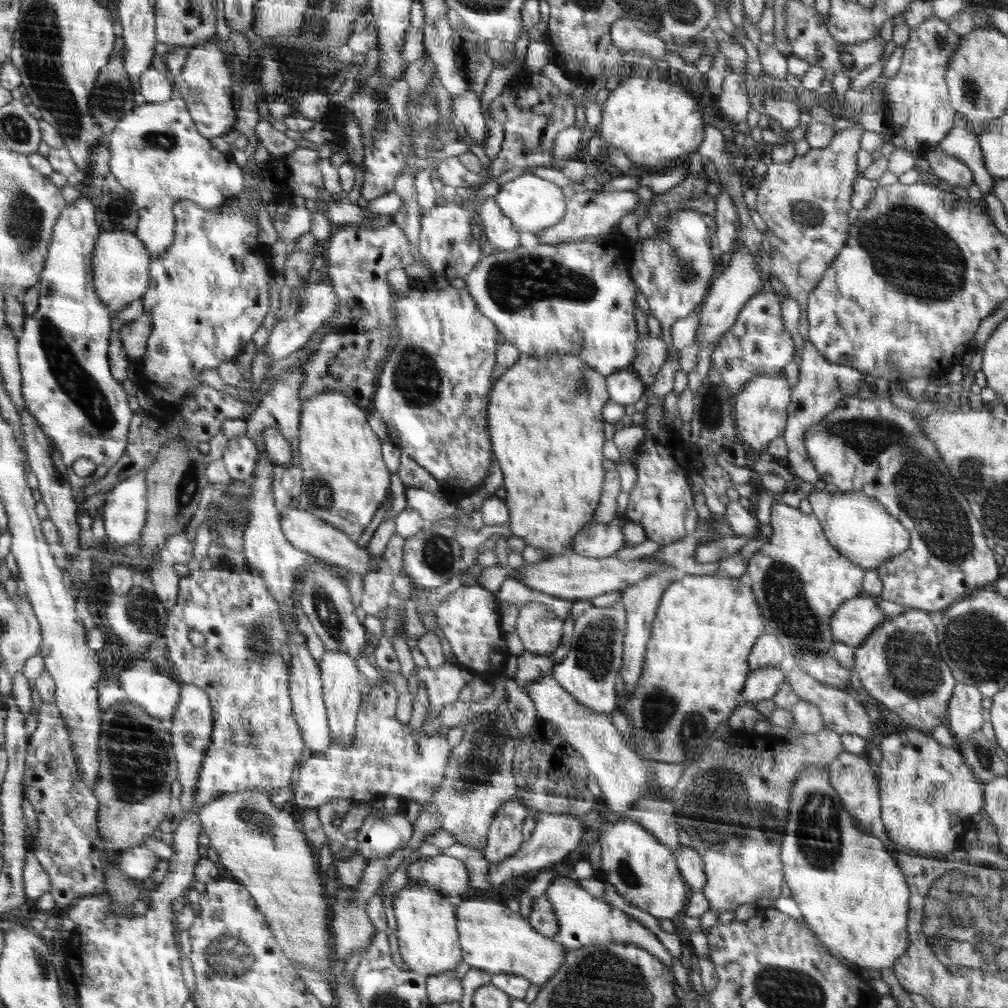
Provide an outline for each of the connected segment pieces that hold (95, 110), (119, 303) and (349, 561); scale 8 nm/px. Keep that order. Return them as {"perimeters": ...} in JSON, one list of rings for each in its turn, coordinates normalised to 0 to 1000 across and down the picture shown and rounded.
{"perimeters":[[[[121,52],[114,53],[100,68],[100,75],[97,75],[89,95],[90,112],[104,133],[109,133],[117,119],[138,102],[121,63]]],[[[134,229],[100,230],[92,249],[93,282],[106,306],[119,309],[140,298],[149,282],[149,250]]],[[[287,504],[278,510],[279,525],[288,540],[296,546],[307,549],[315,555],[331,563],[353,567],[353,569],[365,570],[382,561],[382,557],[373,560],[371,554],[367,554],[363,543],[355,542],[354,538],[346,533],[338,525],[331,524],[329,520],[312,512],[298,504]]]]}

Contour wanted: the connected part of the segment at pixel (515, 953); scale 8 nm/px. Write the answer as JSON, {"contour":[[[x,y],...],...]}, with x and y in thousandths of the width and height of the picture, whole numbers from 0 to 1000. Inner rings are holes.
{"contour":[[[465,889],[457,892],[453,902],[454,933],[458,938],[460,954],[466,960],[486,967],[505,965],[537,978],[543,976],[550,965],[558,960],[562,940],[546,930],[534,927],[524,912],[506,903],[503,898],[490,893],[476,893]]]}

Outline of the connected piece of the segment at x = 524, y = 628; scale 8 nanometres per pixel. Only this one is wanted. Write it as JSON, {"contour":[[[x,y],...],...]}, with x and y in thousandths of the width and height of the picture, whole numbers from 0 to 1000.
{"contour":[[[523,597],[514,603],[515,610],[512,618],[512,629],[516,632],[520,645],[532,650],[548,648],[557,638],[557,629],[561,614],[549,608],[549,605],[537,597]]]}

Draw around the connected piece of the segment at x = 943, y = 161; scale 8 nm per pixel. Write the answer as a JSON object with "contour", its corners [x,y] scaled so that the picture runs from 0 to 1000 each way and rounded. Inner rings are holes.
{"contour":[[[932,147],[916,150],[917,157],[923,162],[923,169],[935,183],[943,184],[946,188],[955,186],[958,188],[965,181],[964,170],[950,157],[937,153]]]}

